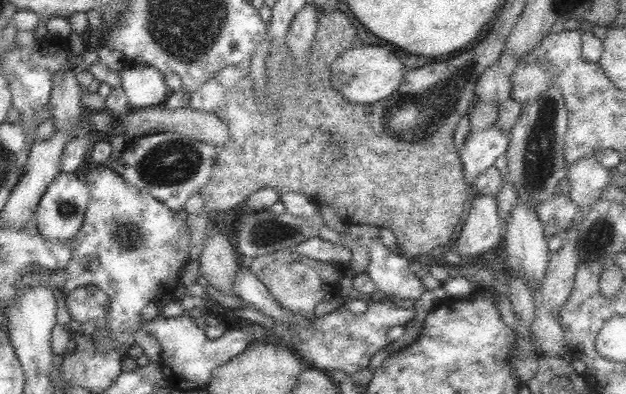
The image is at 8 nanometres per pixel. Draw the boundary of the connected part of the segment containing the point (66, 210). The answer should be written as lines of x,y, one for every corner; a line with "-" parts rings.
59,174
40,201
36,223
39,234
48,241
72,241
85,221
89,199
89,189
84,181
74,174

